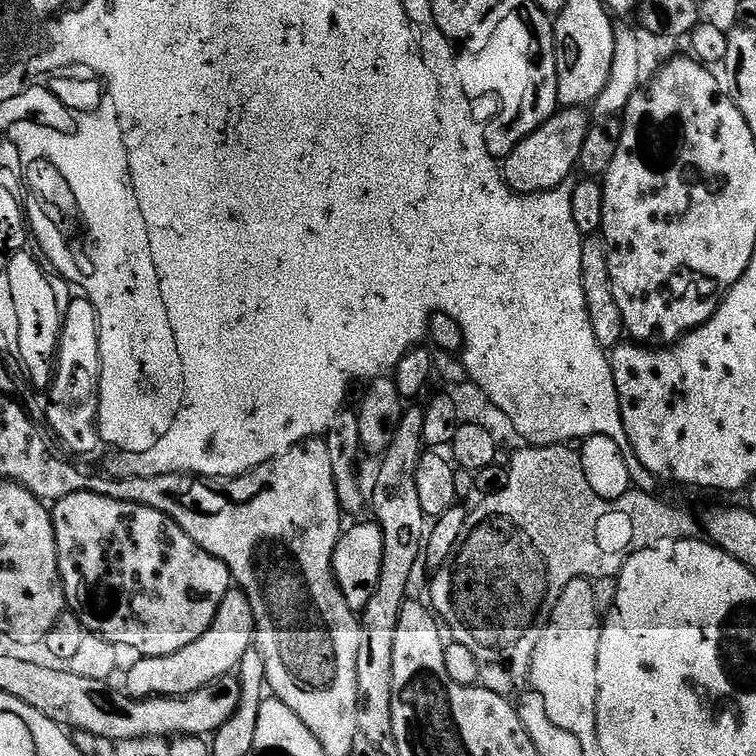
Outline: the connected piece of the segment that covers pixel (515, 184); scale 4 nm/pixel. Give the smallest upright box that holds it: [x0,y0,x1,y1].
[502,107,590,195]

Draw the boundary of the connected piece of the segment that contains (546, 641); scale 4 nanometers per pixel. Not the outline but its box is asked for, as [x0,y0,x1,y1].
[530,580,602,748]

